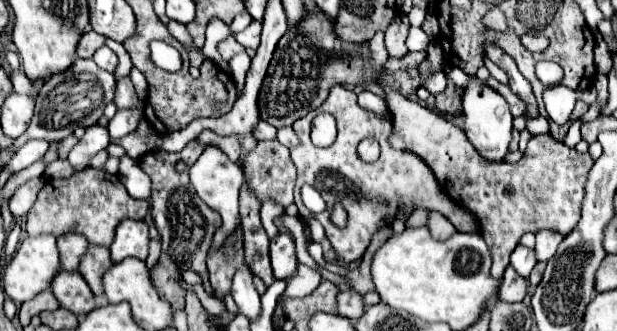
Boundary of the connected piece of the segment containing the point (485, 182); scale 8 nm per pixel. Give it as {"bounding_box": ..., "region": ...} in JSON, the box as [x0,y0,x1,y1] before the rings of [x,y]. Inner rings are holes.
{"bounding_box":[367,32,593,280],"region":[[[377,32],[373,40],[369,40],[367,48],[369,70],[375,72],[375,82],[381,82],[387,108],[393,116],[391,146],[417,154],[431,168],[437,182],[443,184],[445,194],[475,216],[479,234],[487,242],[493,258],[491,276],[495,280],[501,280],[509,264],[509,254],[515,250],[525,232],[539,232],[545,228],[567,236],[577,226],[581,218],[587,174],[593,168],[593,158],[589,154],[579,154],[575,148],[569,148],[563,142],[553,140],[549,134],[543,134],[529,140],[527,150],[517,164],[489,162],[473,150],[463,130],[429,108],[405,98],[399,90],[387,88],[389,74],[385,72],[385,60],[389,56],[383,44],[383,32]]]}

